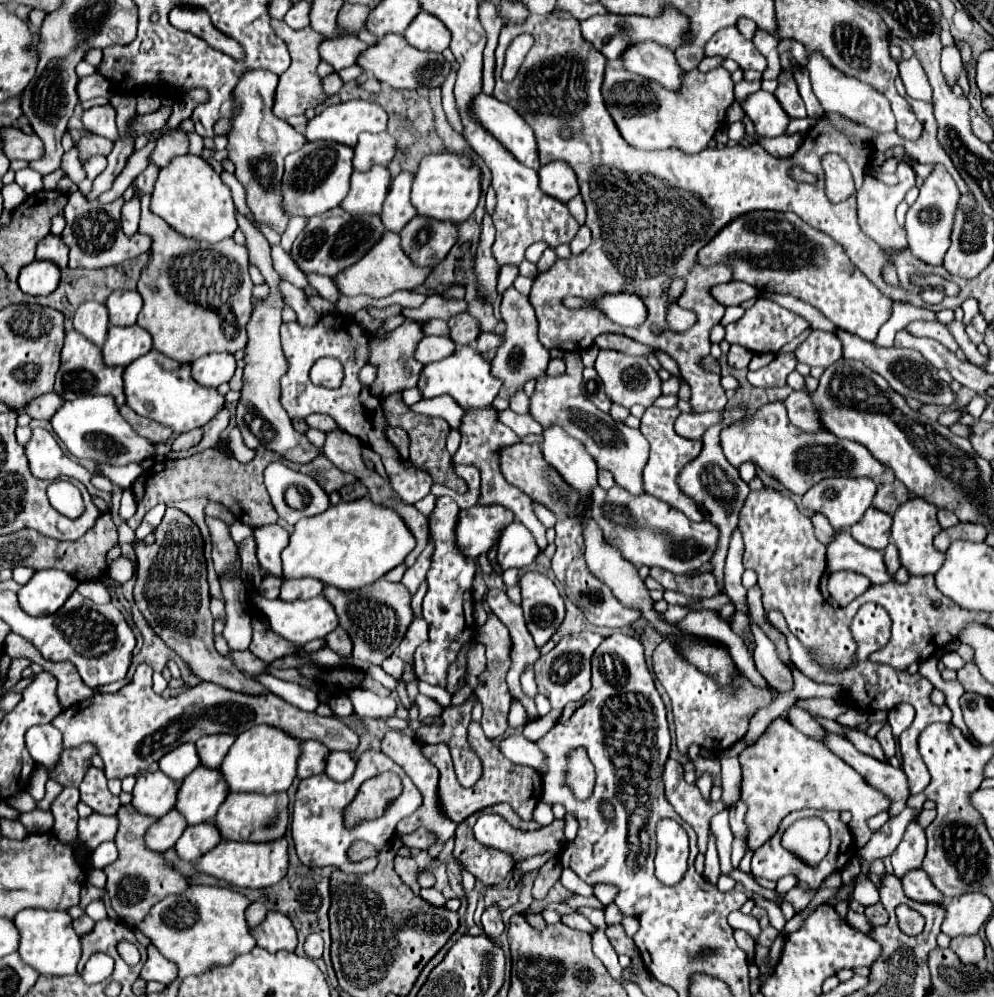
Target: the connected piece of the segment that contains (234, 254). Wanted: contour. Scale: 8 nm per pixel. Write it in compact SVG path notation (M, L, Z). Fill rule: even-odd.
M150 194L140 196L140 206L142 206L140 232L152 236L152 256L138 280L138 292L144 298L144 308L138 316L138 324L152 334L154 348L164 356L182 364L194 362L196 358L212 352L234 354L242 350L248 342L246 324L252 316L252 288L254 288L248 272L248 250L236 244L232 238L222 240L218 244L208 244L180 236L160 216L154 216L150 212ZM216 306L228 306L228 328L226 320L220 316Z

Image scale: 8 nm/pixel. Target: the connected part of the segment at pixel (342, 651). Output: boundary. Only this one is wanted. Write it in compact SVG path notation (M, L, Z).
M340 626L334 632L330 632L330 636L326 636L326 642L328 642L328 648L334 650L338 656L342 658L352 656L352 640Z

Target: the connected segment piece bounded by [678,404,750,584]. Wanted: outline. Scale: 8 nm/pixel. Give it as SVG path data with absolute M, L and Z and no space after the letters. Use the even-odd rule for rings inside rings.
M738 404L738 406L732 406L732 408L724 410L724 412L722 412L722 420L720 420L718 424L710 426L710 430L704 432L704 436L702 436L702 444L704 444L704 446L702 446L700 456L694 458L694 460L690 462L690 466L682 468L682 470L680 470L680 476L678 476L678 486L680 486L680 490L686 492L686 496L690 496L690 498L700 506L700 510L706 514L706 520L710 520L710 522L718 528L718 548L716 548L716 552L714 552L714 556L712 556L714 576L716 576L718 584L724 584L724 582L722 582L722 568L724 568L724 560L726 560L730 536L732 536L732 532L734 532L736 526L738 526L740 510L742 510L744 500L746 500L746 496L748 496L748 492L750 492L748 484L740 478L738 470L736 470L734 466L730 466L728 460L724 458L722 448L720 448L720 444L718 444L718 436L720 436L720 432L722 432L726 426L730 426L730 424L742 420L742 418L746 416L746 410L748 410L748 408L746 408L744 404Z

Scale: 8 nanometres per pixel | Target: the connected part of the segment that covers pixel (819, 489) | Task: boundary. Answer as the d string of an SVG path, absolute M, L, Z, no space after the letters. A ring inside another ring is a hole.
M824 478L802 496L802 506L812 512L824 514L836 530L846 530L862 520L864 512L872 504L874 494L876 482L870 478Z

